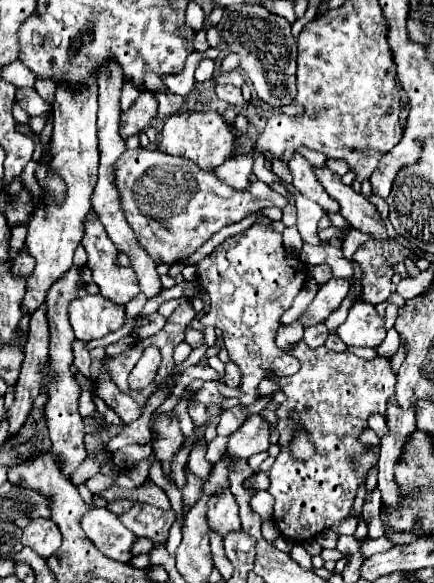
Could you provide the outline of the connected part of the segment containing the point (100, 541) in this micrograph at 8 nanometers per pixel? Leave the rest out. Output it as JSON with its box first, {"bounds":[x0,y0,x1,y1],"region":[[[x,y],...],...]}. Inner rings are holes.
{"bounds":[82,507,136,561],"region":[[[92,507],[82,517],[82,529],[86,537],[110,559],[116,561],[130,561],[130,545],[134,543],[136,535],[128,531],[118,515],[114,515],[106,507]]]}

